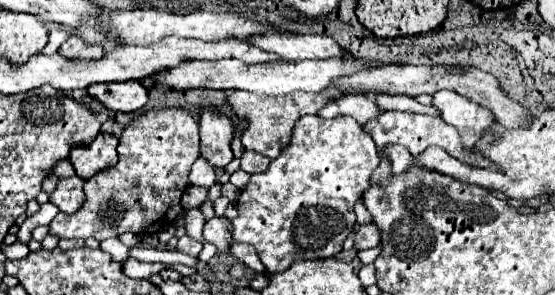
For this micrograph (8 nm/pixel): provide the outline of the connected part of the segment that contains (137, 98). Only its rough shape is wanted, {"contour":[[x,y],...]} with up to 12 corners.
{"contour":[[136,80],[92,84],[88,94],[116,112],[136,112],[148,90]]}

